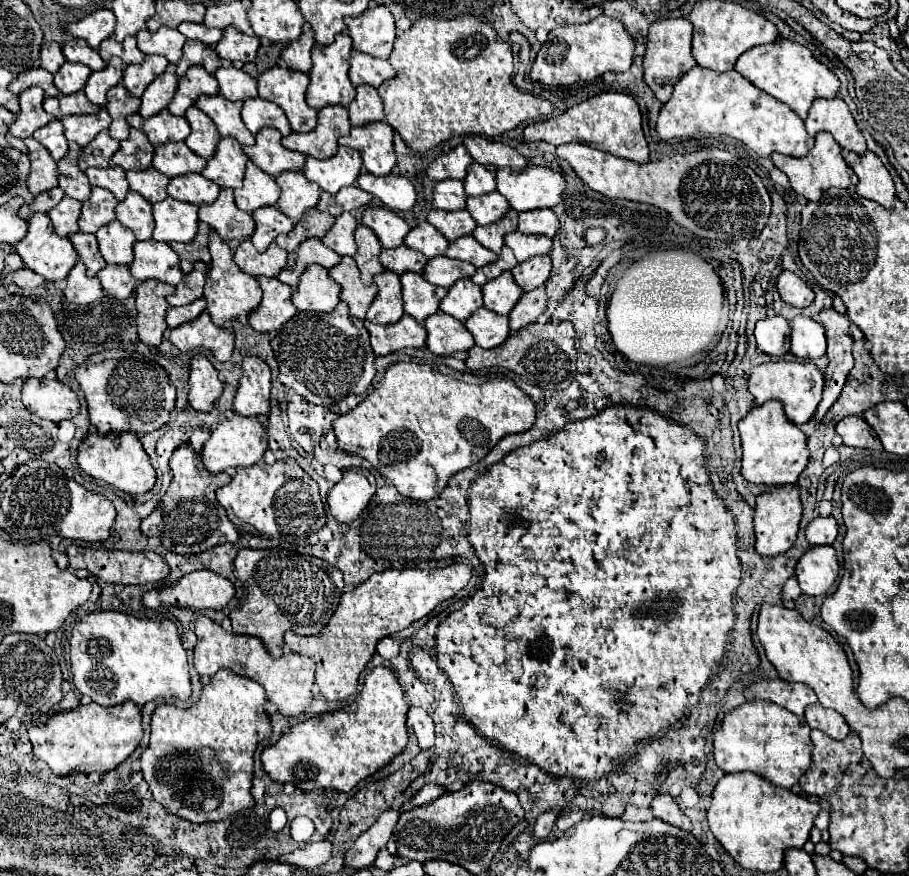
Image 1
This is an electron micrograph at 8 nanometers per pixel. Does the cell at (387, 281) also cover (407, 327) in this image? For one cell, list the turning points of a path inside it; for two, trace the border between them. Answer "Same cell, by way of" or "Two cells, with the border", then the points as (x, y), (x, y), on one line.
Two cells, with the border (366, 320), (377, 325), (392, 325), (397, 324), (403, 318), (404, 314)

